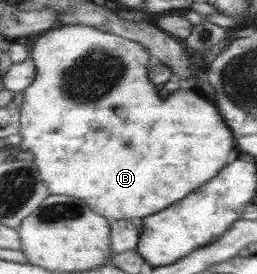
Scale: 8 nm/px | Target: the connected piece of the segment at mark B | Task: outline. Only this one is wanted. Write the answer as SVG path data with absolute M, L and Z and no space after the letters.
M57 25L39 35L30 49L29 58L34 65L35 77L32 83L23 89L22 104L18 107L19 130L17 134L22 137L19 145L22 150L32 153L39 177L49 195L65 195L65 197L79 199L96 215L102 216L109 222L144 218L168 207L171 203L177 202L186 194L212 179L228 163L226 161L228 151L235 149L232 132L216 109L215 102L205 97L199 89L182 87L166 95L166 98L160 98L158 95L159 87L148 81L147 63L149 63L150 57L145 47L139 43L134 43L134 41L110 32L98 31L98 28L86 25Z

